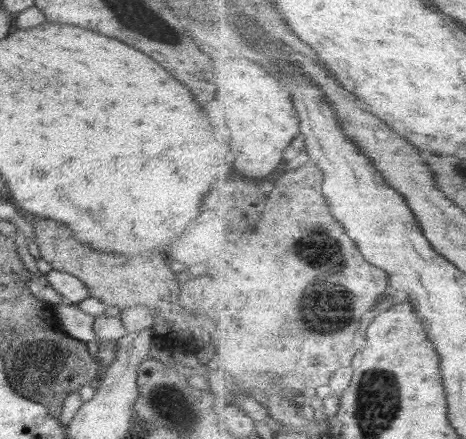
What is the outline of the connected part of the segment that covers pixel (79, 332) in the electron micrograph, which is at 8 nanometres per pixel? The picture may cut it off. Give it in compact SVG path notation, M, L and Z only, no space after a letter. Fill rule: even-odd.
M73 304L52 305L54 316L60 326L60 330L72 339L82 343L93 342L99 339L93 332L92 324L94 316L85 314L79 307Z

